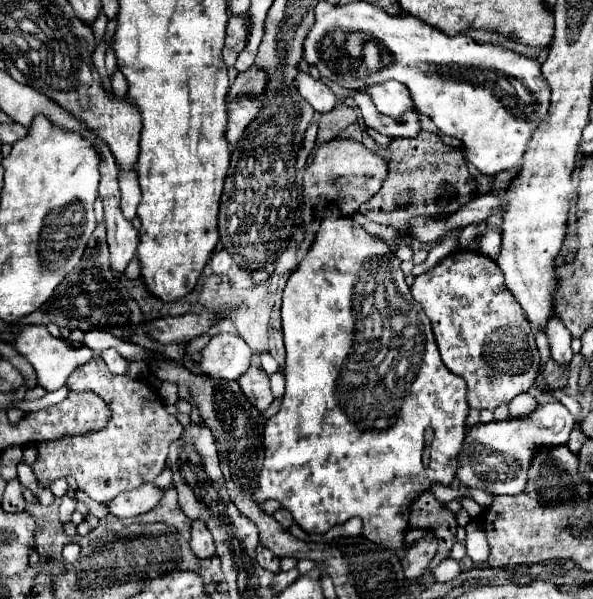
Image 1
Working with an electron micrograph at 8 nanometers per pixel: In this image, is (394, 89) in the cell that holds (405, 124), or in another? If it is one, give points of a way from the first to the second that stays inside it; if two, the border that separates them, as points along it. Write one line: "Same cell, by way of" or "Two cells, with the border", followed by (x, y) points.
Two cells, with the border (365, 90), (371, 96), (375, 107), (383, 115), (398, 118), (407, 113), (407, 111), (416, 111)

